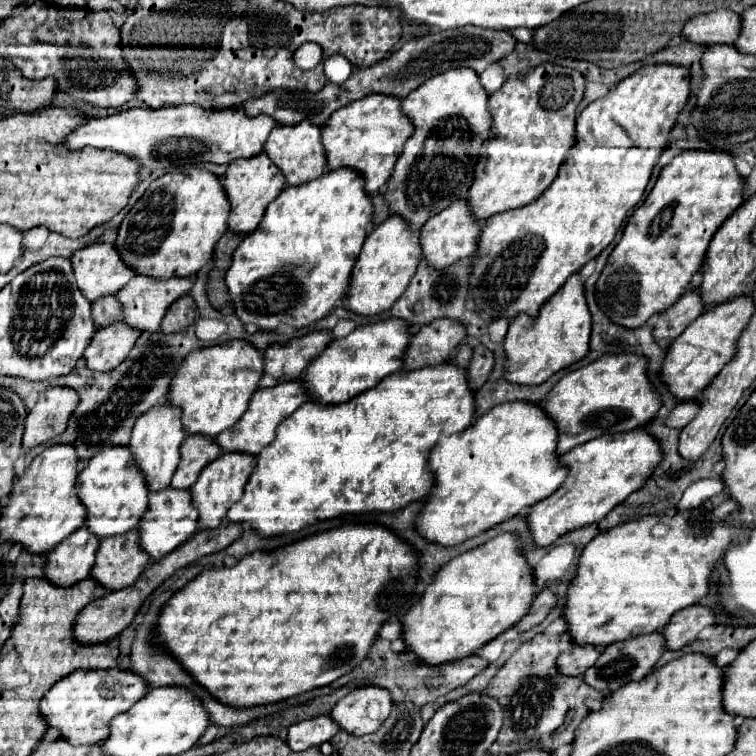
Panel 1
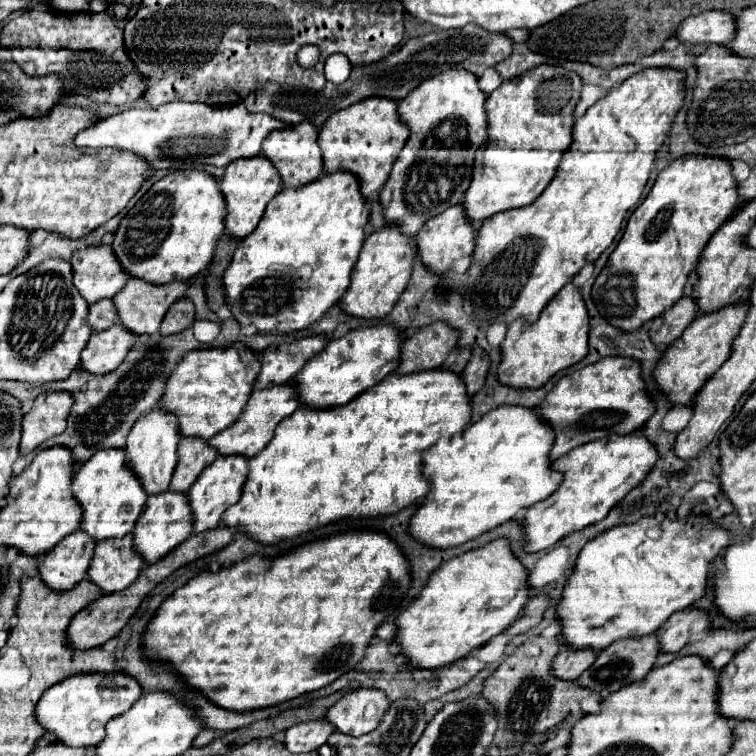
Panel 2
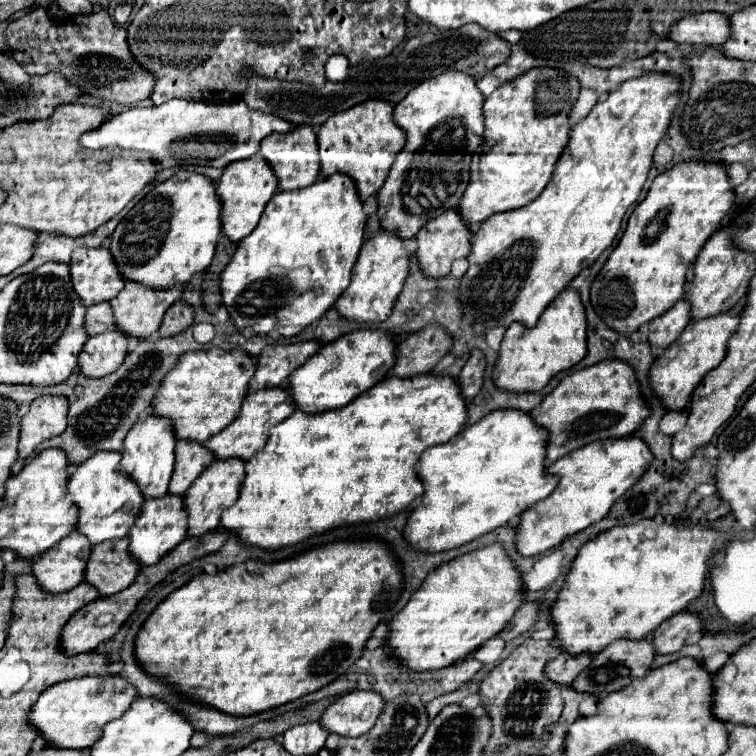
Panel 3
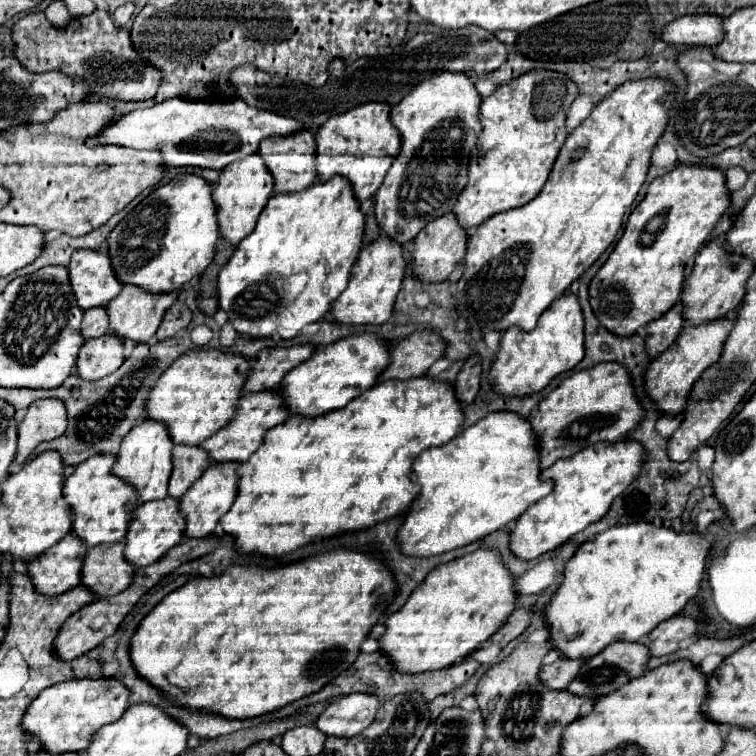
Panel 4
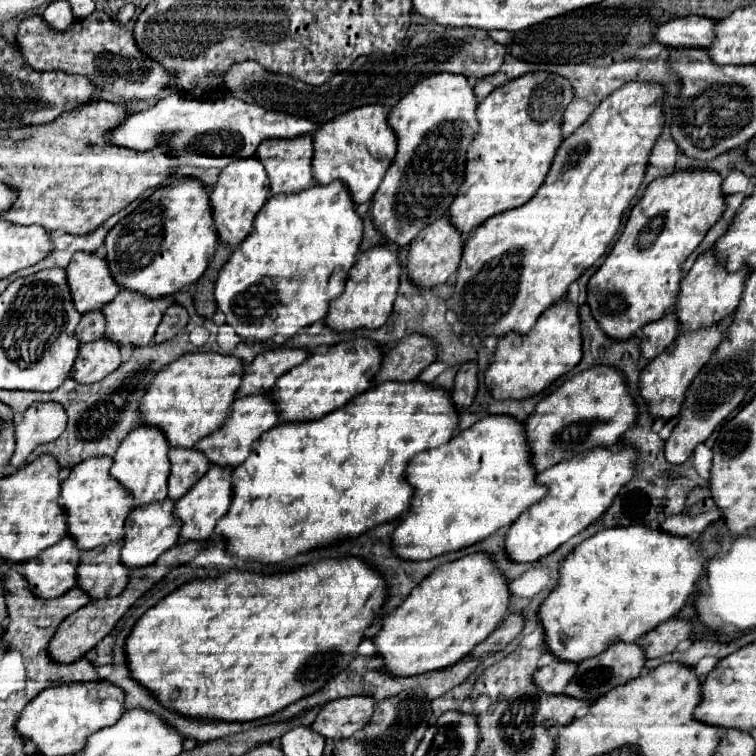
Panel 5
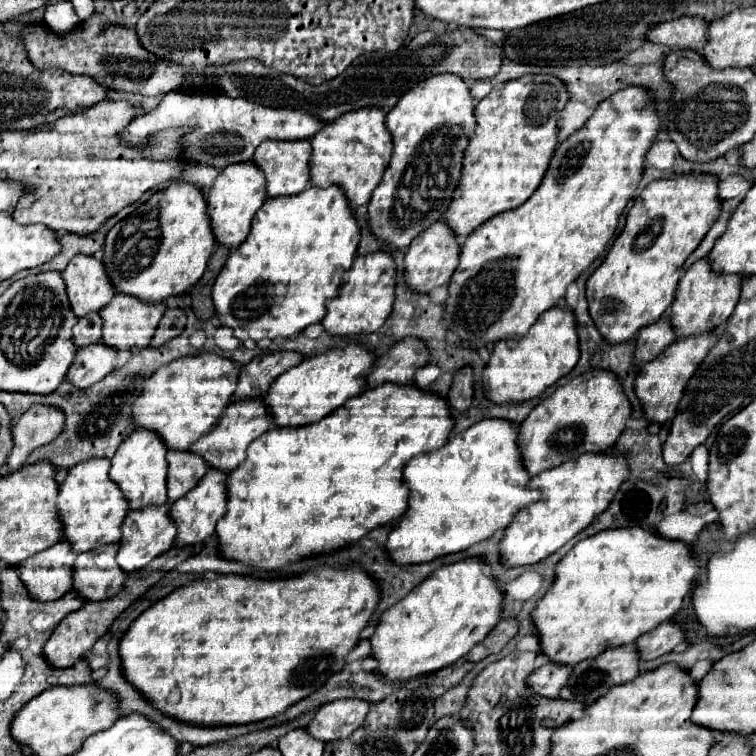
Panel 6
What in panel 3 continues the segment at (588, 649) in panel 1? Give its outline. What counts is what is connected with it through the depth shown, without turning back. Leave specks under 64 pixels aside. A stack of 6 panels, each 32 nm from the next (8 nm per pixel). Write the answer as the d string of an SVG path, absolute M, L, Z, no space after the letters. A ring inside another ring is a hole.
M562 652L554 662L550 662L546 666L546 676L548 680L552 680L554 684L572 684L572 680L590 664L592 656L590 654L582 654L582 656L570 656L566 652Z

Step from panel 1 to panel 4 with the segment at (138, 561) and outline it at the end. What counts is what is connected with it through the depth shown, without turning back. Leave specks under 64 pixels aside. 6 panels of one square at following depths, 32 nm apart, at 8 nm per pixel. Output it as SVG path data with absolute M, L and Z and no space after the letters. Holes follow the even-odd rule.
M124 540L88 548L82 564L80 584L92 588L98 598L116 596L128 588L128 582L132 582L134 566L124 560L122 550Z

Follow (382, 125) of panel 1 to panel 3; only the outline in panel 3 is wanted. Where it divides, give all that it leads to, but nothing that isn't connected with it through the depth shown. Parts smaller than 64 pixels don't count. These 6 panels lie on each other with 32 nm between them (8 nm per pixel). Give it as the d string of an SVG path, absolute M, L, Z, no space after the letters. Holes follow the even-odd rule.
M368 100L346 112L330 116L316 134L320 148L320 174L332 176L334 172L344 172L346 176L352 176L352 180L356 180L358 196L362 196L360 200L376 194L406 140L404 132L394 124L392 112L392 104L384 100Z

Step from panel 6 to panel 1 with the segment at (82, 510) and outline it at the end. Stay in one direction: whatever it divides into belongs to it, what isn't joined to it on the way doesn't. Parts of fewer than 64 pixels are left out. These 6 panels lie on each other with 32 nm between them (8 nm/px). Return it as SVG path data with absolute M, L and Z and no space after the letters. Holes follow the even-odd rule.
M128 446L104 448L78 474L78 498L84 502L88 514L84 526L96 536L122 536L136 528L144 510L148 508L148 488L144 484L144 474L134 464Z

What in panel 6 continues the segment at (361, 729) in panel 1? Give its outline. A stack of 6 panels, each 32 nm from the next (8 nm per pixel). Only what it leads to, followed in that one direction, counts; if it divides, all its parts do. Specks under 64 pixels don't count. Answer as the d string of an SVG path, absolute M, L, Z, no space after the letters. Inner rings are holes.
M334 700L318 708L306 732L322 742L344 740L358 726L362 726L364 716L370 710L370 702L364 700Z

